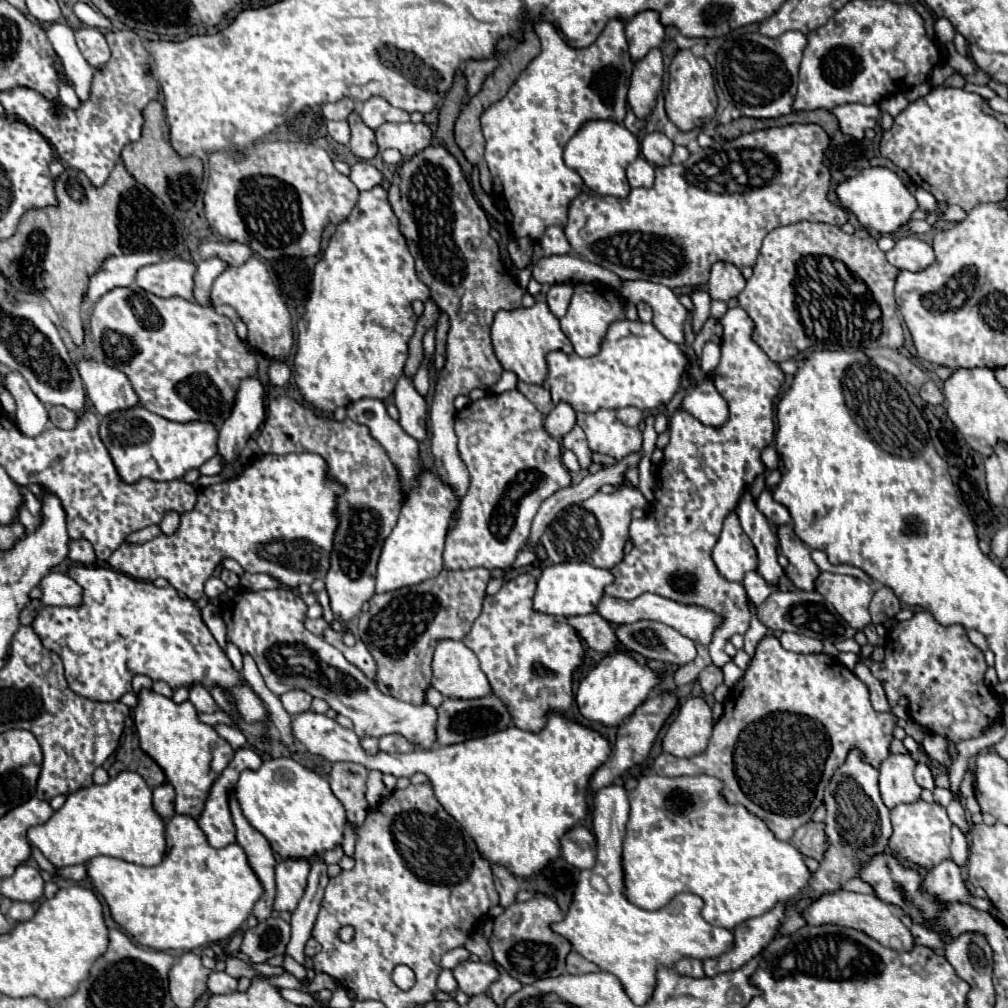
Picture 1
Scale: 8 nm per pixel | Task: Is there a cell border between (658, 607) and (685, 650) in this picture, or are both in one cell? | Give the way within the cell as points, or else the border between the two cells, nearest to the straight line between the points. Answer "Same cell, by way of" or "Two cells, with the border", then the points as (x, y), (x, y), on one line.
Two cells, with the border (635, 622), (640, 622), (641, 620), (661, 622), (661, 624), (671, 626), (671, 628), (674, 628), (677, 632), (687, 636), (687, 638), (696, 643)

